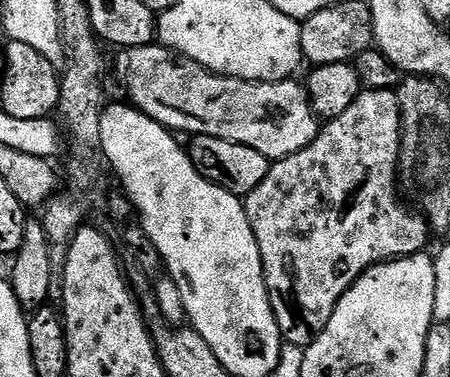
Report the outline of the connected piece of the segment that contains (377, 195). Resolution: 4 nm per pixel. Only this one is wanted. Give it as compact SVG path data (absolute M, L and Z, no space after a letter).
M374 88L361 91L360 95L350 102L347 110L342 110L338 118L327 121L321 127L320 133L298 154L290 154L286 158L275 161L269 167L266 178L244 200L244 209L248 215L250 226L254 230L254 238L258 242L258 250L262 254L262 266L264 267L264 281L268 287L270 306L274 310L274 318L278 322L278 330L284 344L293 344L299 348L309 348L326 330L326 322L330 322L330 314L338 306L342 294L367 268L373 268L375 264L384 264L387 260L395 260L406 256L415 256L423 253L428 244L430 229L428 221L413 210L402 199L398 191L398 169L400 167L400 107L396 104L395 91L387 88Z

